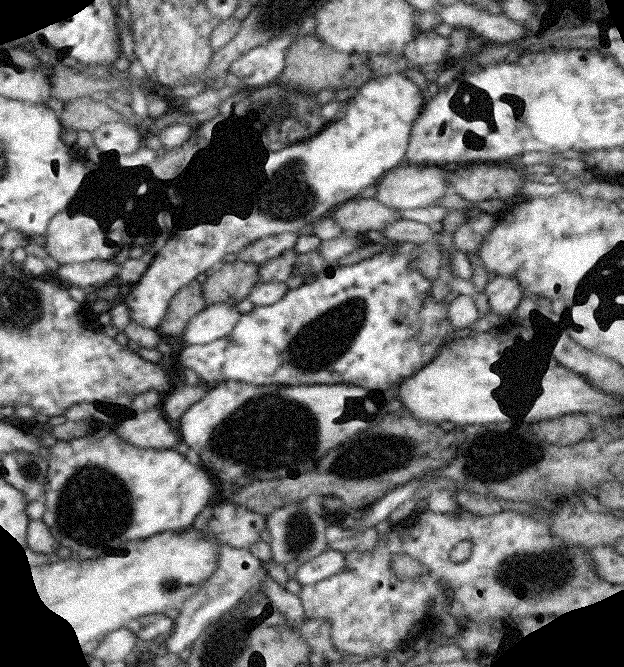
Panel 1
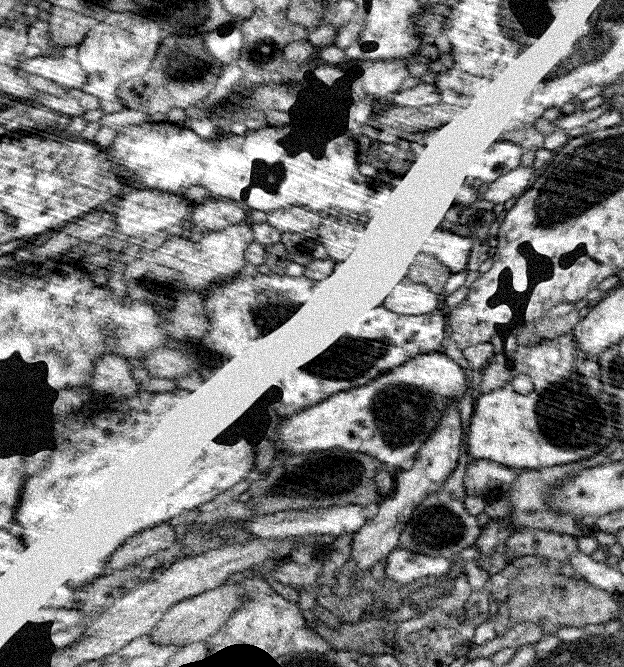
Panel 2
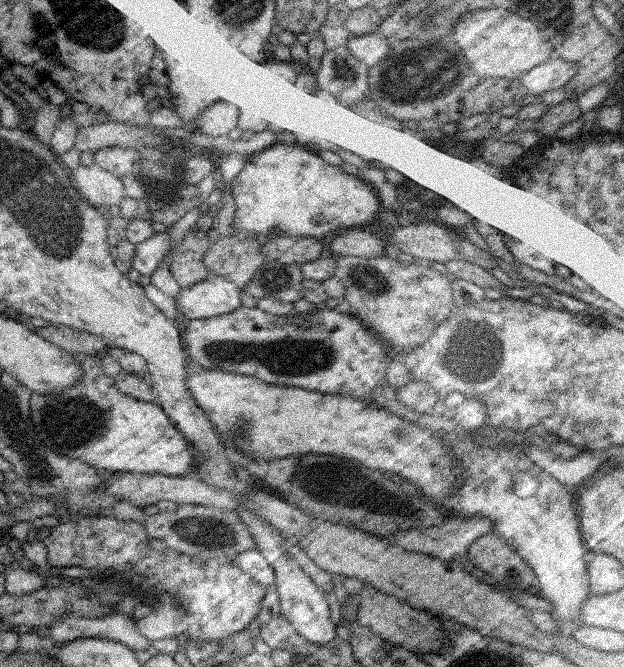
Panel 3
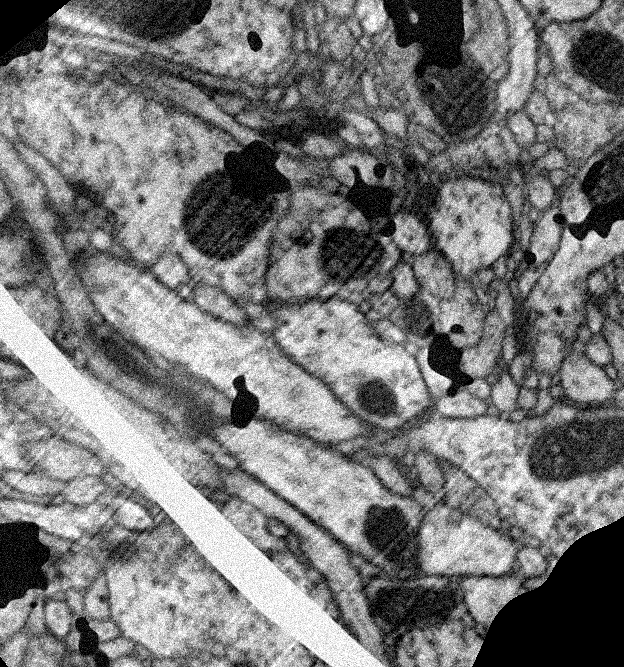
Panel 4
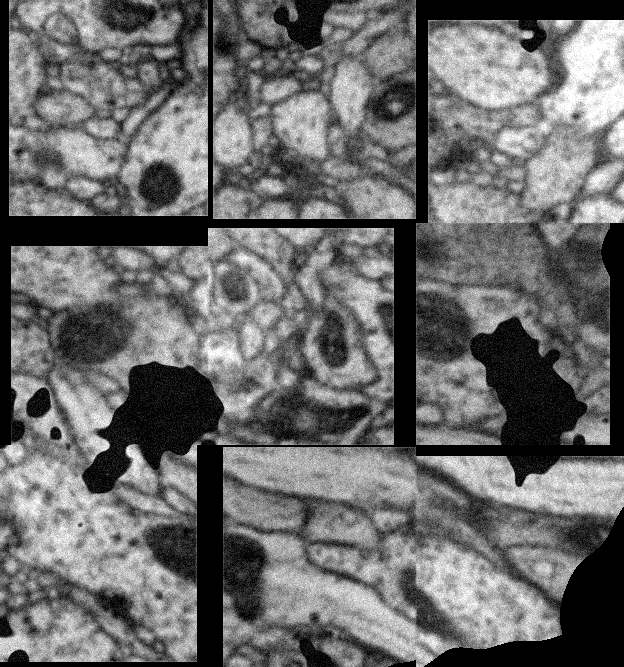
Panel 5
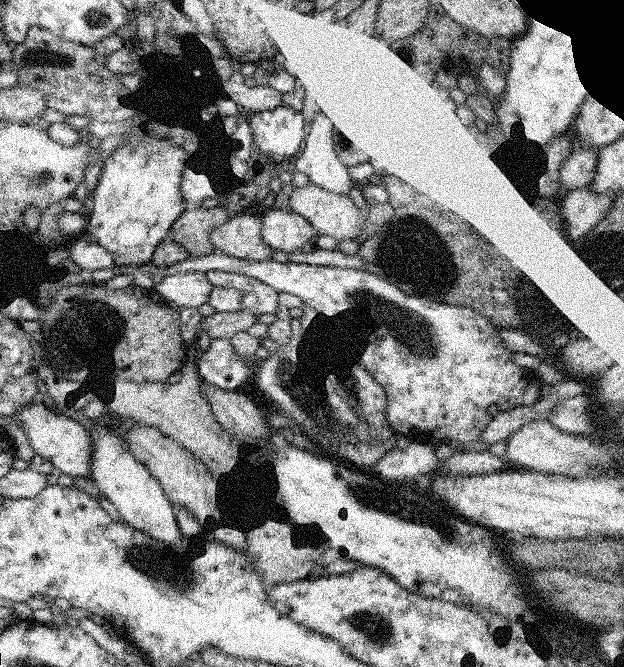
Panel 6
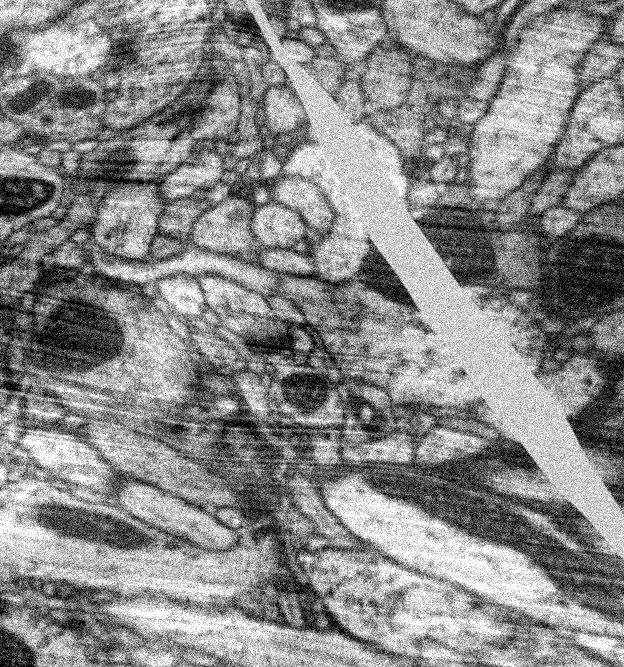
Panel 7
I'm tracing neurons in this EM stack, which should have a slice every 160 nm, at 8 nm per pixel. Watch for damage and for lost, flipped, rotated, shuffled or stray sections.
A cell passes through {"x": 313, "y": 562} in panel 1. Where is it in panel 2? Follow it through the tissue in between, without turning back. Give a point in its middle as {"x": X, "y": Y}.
{"x": 400, "y": 566}

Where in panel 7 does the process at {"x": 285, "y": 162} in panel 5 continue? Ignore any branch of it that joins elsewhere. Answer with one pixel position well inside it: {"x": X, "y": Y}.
{"x": 281, "y": 109}

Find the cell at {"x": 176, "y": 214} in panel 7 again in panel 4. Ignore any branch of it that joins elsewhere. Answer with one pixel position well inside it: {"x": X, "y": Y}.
{"x": 461, "y": 319}

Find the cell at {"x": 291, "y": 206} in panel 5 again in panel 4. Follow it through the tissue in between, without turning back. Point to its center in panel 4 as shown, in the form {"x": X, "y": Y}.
{"x": 432, "y": 272}

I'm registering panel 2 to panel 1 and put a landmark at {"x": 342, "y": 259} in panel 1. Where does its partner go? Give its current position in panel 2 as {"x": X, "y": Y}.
{"x": 237, "y": 258}

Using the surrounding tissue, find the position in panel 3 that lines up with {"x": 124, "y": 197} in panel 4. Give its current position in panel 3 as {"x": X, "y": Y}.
{"x": 538, "y": 413}

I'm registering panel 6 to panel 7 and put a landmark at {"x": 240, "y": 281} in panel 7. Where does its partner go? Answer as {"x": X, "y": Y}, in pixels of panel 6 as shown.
{"x": 246, "y": 277}

